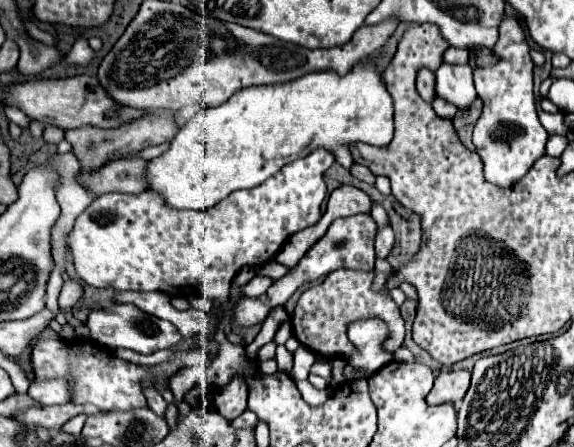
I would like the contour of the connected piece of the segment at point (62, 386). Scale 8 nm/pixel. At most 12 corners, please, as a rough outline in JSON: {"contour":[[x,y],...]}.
{"contour":[[66,378],[34,380],[28,394],[40,404],[72,400]]}

